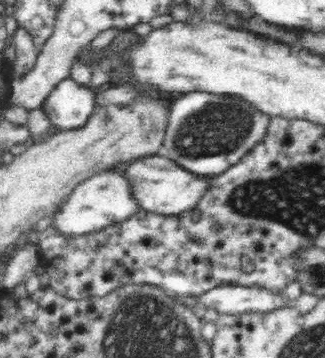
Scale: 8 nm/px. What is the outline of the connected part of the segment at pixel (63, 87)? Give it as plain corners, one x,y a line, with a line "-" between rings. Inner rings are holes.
69,76
55,84
41,107
52,129
79,128
93,112
94,92

